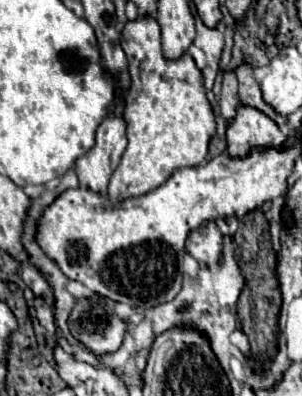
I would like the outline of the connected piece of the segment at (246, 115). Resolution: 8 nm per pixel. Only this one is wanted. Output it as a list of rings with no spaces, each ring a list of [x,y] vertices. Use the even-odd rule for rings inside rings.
[[[239,105],[237,115],[227,121],[225,137],[227,153],[231,157],[241,157],[255,145],[277,147],[285,141],[285,135],[279,131],[275,121],[251,105]]]

